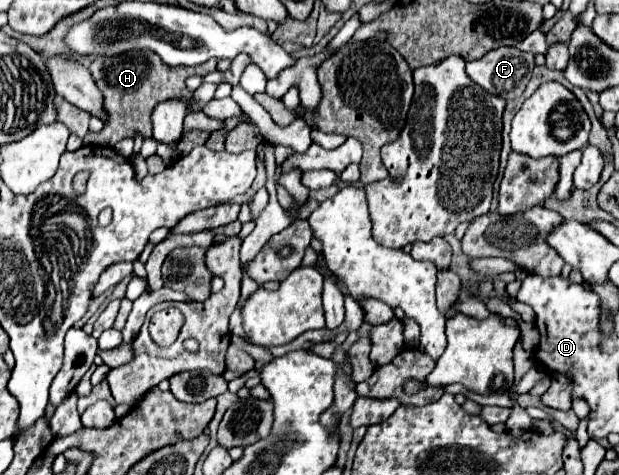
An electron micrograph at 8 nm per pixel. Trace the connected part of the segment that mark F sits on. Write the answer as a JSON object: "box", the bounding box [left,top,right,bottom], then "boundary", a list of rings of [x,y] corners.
{"box":[467,47,535,99],"boundary":[[[517,47],[493,49],[485,57],[467,63],[467,75],[485,91],[503,99],[517,99],[525,91],[535,67],[535,55]]]}

